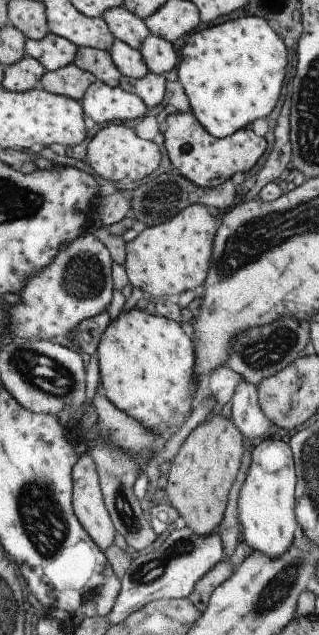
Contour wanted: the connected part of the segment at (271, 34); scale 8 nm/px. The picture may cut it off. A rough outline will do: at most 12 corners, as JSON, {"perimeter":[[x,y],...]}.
{"perimeter":[[262,17],[193,32],[178,81],[207,133],[266,118],[286,45]]}

